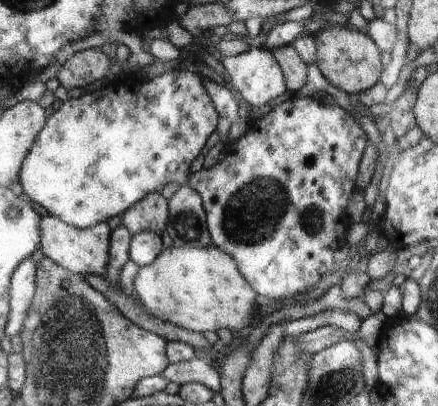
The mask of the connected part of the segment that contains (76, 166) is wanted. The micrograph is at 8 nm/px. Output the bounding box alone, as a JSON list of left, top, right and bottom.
[19,68,218,229]

